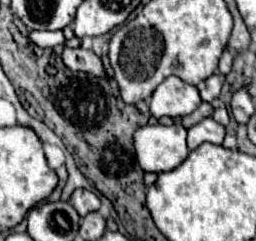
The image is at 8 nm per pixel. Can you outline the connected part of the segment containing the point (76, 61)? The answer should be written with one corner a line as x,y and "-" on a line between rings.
66,47
62,53
62,59
70,71
84,71
84,73
90,73
94,77
106,77
104,65
94,51
86,51
82,47
78,47
78,49

